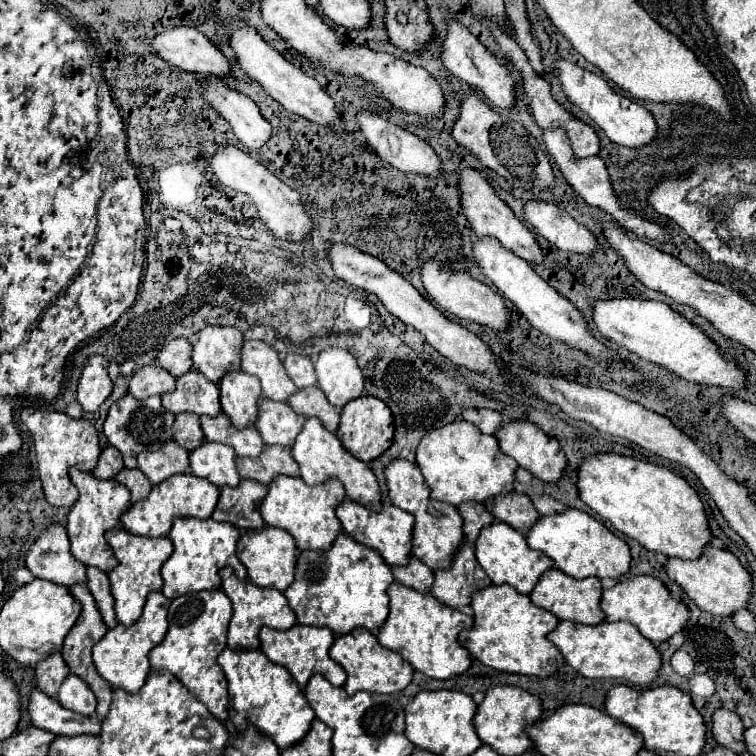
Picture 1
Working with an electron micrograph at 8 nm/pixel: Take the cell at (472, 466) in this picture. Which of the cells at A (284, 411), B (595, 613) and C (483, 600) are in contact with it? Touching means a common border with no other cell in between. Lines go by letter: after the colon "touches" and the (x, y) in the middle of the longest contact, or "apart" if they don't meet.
A: apart
B: apart
C: apart

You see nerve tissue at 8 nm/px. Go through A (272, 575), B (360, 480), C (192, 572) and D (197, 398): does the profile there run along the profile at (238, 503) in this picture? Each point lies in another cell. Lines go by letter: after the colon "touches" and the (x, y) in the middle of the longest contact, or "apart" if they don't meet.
A: touches (253, 529)
B: apart
C: touches (226, 521)
D: apart

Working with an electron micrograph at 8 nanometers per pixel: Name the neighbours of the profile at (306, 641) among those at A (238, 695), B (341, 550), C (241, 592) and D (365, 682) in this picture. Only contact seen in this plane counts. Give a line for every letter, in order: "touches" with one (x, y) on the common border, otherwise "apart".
A: touches (283, 667)
B: touches (317, 626)
C: touches (273, 629)
D: touches (337, 662)

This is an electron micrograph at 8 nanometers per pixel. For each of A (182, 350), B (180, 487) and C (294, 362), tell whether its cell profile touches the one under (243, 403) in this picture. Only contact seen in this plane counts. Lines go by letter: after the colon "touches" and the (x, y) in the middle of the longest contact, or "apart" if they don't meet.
A: apart
B: apart
C: apart

